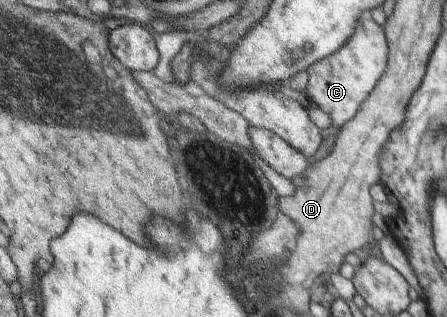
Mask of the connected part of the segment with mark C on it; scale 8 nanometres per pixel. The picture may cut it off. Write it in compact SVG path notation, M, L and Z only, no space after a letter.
M362 18L354 34L340 49L332 55L321 58L305 70L307 84L304 92L314 106L329 116L331 126L334 128L341 127L356 116L357 110L368 100L376 81L386 72L388 40L383 29L371 18Z

